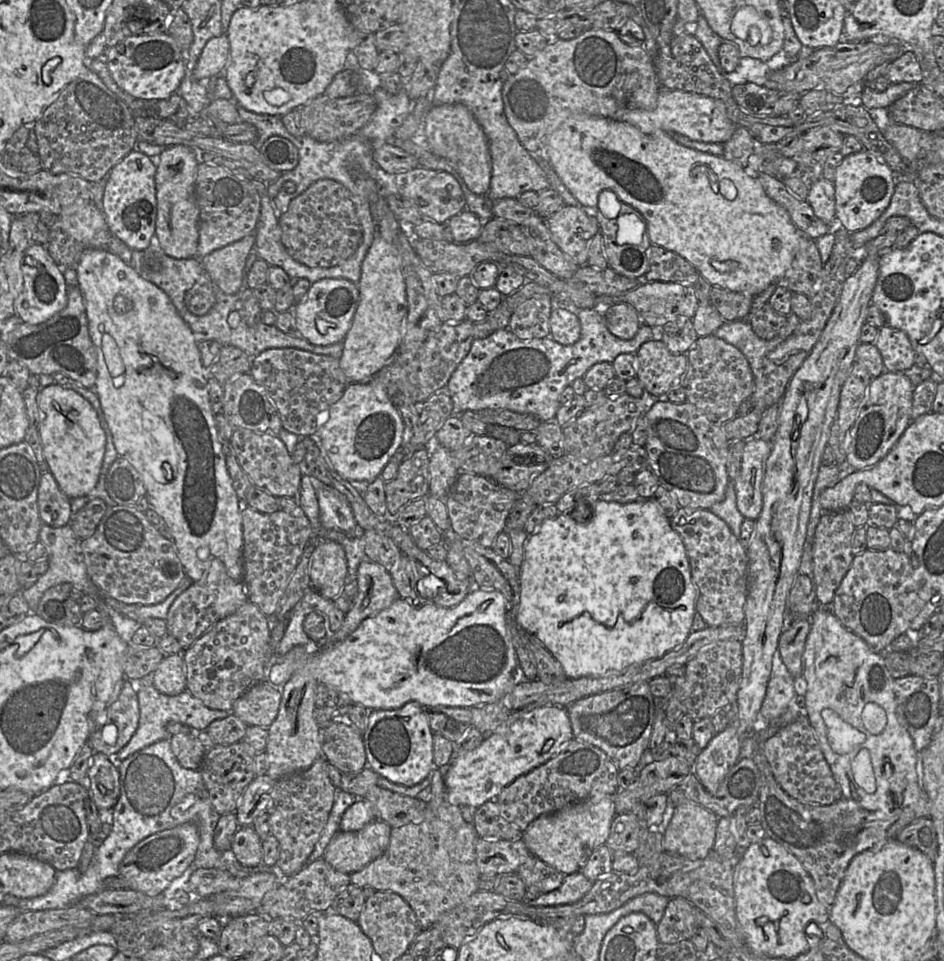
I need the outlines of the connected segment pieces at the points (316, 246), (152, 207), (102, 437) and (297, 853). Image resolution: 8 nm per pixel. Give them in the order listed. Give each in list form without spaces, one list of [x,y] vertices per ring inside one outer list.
[[[321,179],[294,198],[284,213],[278,216],[281,242],[287,253],[296,261],[313,268],[329,268],[347,260],[362,241],[362,228],[348,190],[339,182]]]
[[[133,150],[108,173],[102,212],[112,234],[133,251],[151,251],[155,246],[157,160],[151,159],[139,150]]]
[[[57,383],[39,391],[38,404],[43,455],[61,491],[70,499],[93,495],[106,449],[106,435],[95,409],[80,394]]]
[[[324,756],[319,757],[309,768],[277,780],[270,792],[267,812],[270,815],[271,834],[279,843],[279,860],[270,868],[278,877],[293,876],[307,865],[326,827],[337,789],[327,774],[327,763]]]

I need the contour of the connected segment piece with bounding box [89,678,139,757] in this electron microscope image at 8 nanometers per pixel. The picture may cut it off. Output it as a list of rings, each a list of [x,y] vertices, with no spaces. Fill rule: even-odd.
[[[126,678],[117,699],[105,709],[105,716],[96,716],[89,736],[94,753],[112,756],[128,743],[138,726],[138,705],[135,683]]]

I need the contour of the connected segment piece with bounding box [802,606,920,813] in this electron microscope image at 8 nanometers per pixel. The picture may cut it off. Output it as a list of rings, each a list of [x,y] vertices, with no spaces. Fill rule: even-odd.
[[[818,607],[809,618],[811,630],[803,654],[803,673],[806,682],[805,709],[814,729],[821,751],[834,779],[841,786],[843,798],[856,801],[868,811],[890,813],[895,809],[891,781],[917,782],[916,764],[920,754],[913,739],[900,724],[896,713],[894,678],[890,675],[884,654],[874,651],[860,636],[848,630],[829,607]],[[861,749],[870,753],[877,789],[870,794],[861,788],[853,775],[853,761]]]

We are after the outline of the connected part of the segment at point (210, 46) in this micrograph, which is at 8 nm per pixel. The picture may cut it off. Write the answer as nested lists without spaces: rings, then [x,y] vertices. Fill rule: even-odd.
[[[227,34],[213,37],[205,44],[198,61],[196,63],[193,75],[195,79],[210,79],[220,76],[228,62],[230,44]]]

